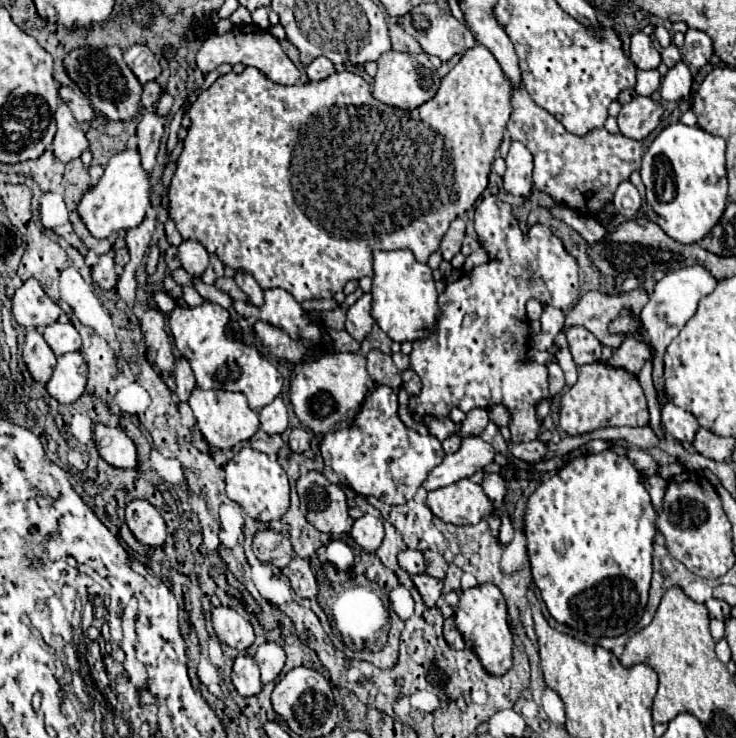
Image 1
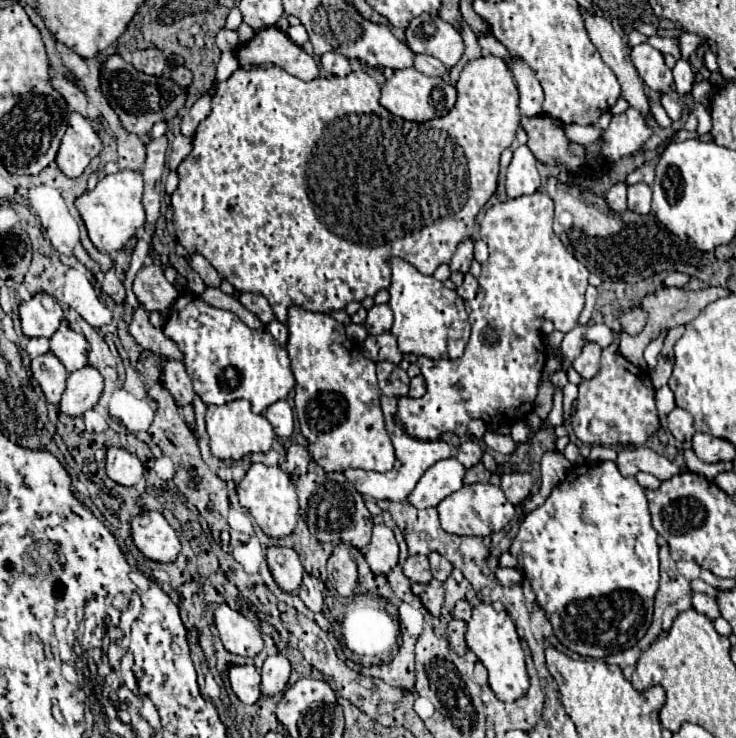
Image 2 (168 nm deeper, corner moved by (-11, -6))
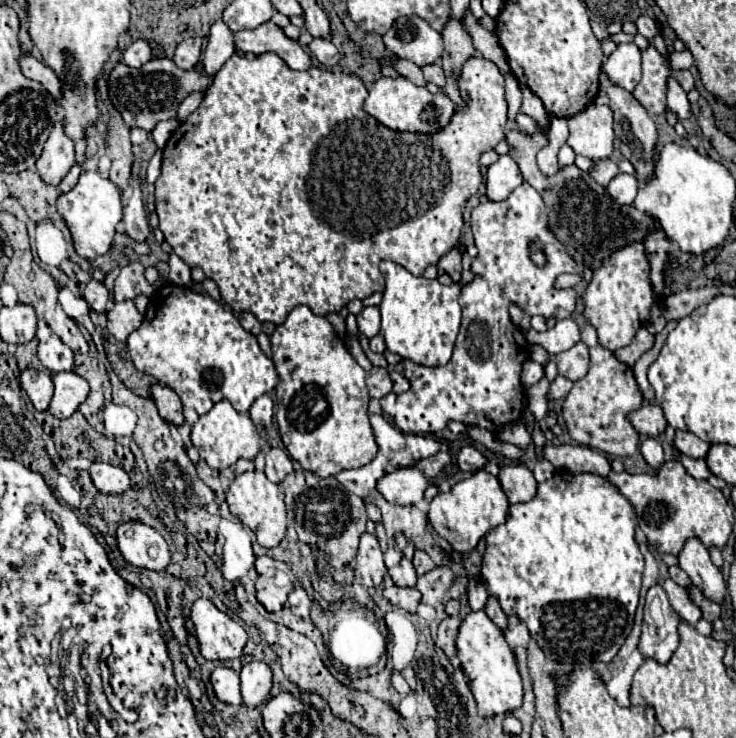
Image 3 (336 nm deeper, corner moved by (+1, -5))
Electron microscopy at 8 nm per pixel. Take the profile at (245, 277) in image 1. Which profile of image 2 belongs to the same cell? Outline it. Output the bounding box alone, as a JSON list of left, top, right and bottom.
[238,294,274,322]

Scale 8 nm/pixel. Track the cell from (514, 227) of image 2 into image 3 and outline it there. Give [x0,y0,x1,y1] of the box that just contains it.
[380,183,576,433]

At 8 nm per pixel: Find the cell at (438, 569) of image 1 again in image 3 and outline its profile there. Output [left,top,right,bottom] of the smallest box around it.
[414,551,436,575]

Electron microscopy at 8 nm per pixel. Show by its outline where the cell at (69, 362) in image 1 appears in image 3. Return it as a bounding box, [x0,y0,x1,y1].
[48,371,90,419]

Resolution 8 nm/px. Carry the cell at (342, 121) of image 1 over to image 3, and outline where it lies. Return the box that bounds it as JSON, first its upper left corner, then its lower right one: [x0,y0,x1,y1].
[156,53,508,325]

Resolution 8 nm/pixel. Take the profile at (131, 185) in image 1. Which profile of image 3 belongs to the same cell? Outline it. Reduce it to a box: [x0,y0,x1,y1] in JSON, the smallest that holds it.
[56,171,122,261]

